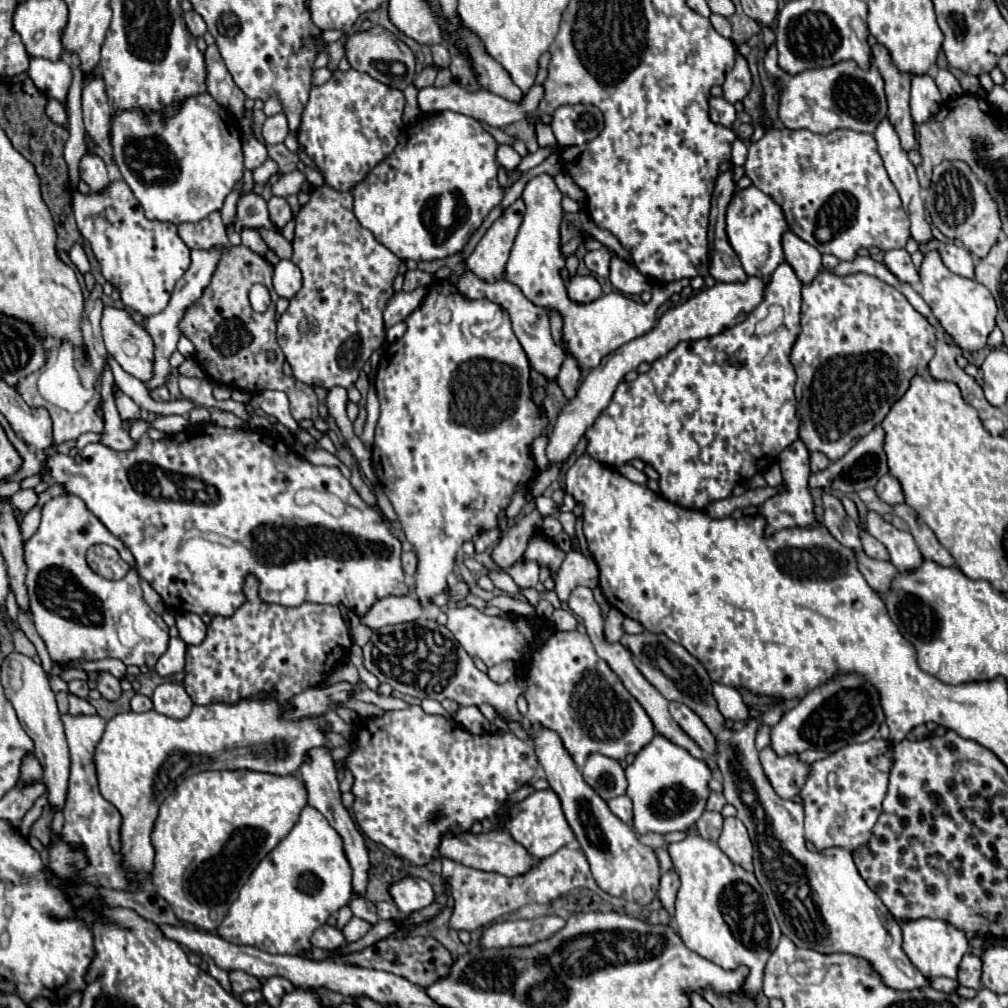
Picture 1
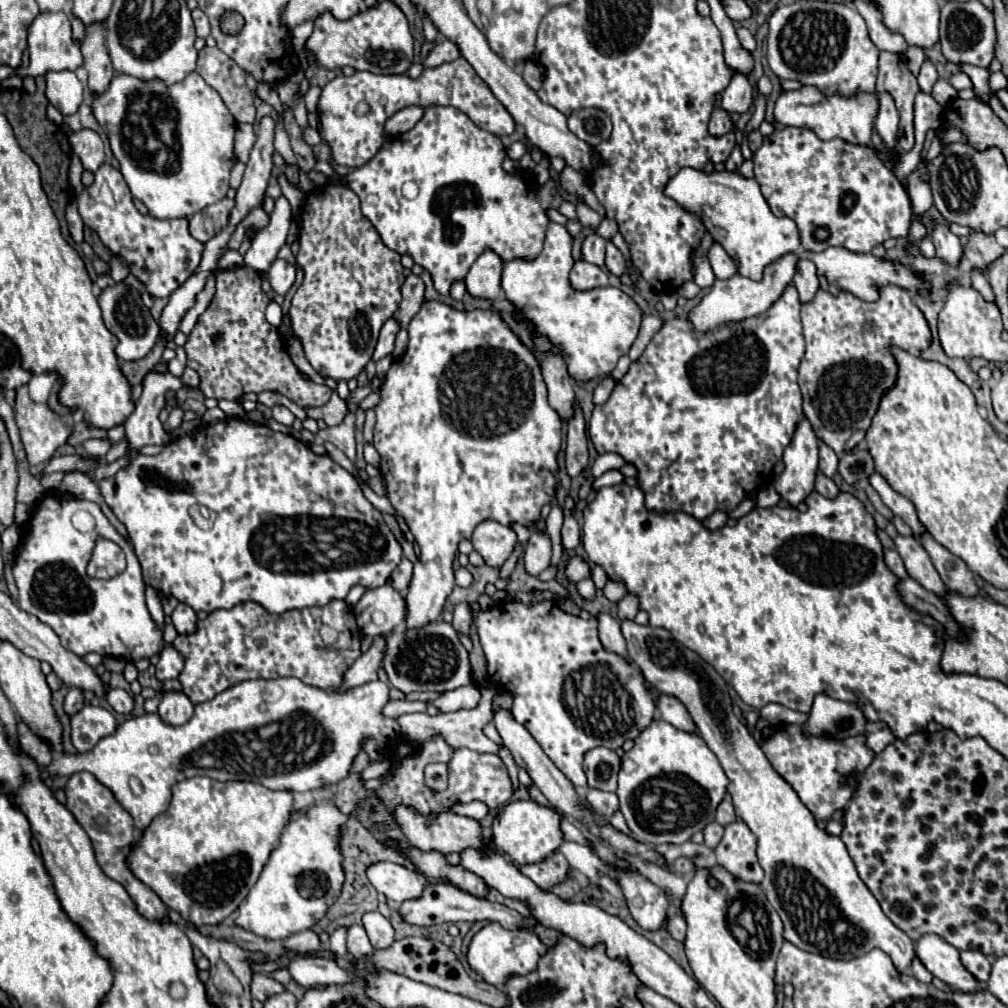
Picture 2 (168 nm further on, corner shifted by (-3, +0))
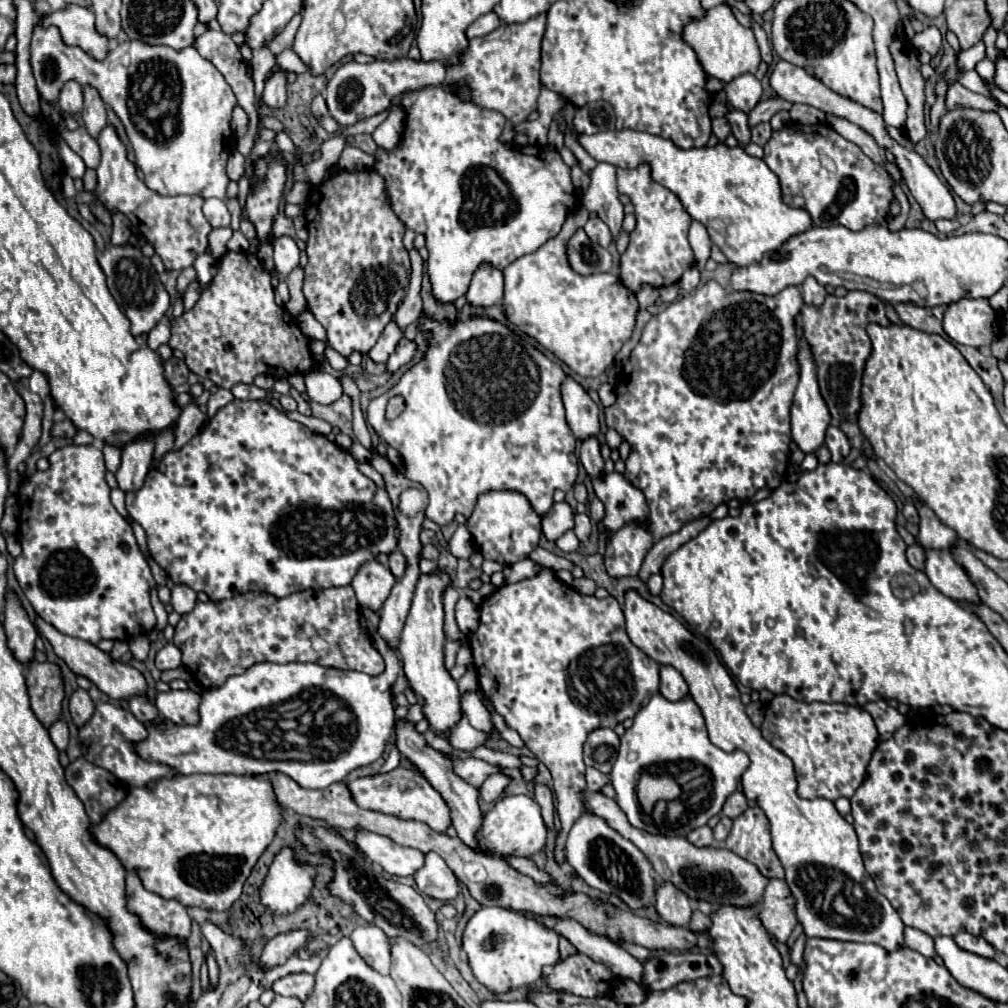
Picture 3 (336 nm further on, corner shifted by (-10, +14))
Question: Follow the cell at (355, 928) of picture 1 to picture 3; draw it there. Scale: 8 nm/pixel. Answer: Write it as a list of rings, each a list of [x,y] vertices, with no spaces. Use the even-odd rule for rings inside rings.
[[[365,924],[353,930],[351,934],[353,948],[357,954],[377,972],[389,974],[389,964],[391,964],[391,948],[389,948],[389,938],[375,926]]]

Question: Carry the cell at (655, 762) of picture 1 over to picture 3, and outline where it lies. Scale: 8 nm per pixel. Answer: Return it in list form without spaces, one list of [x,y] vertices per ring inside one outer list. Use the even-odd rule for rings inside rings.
[[[661,694],[651,696],[647,706],[643,706],[635,718],[633,726],[621,736],[621,748],[617,762],[611,770],[611,784],[617,792],[615,802],[625,812],[631,826],[663,836],[687,836],[691,830],[707,824],[707,820],[721,812],[729,794],[733,794],[741,782],[743,772],[749,766],[749,756],[745,752],[725,752],[717,748],[705,728],[703,714],[691,694],[677,702],[665,700]],[[643,760],[653,760],[653,764],[669,762],[671,776],[681,784],[683,794],[679,800],[669,802],[669,810],[653,810],[653,818],[641,812],[635,800],[635,776],[643,770]]]

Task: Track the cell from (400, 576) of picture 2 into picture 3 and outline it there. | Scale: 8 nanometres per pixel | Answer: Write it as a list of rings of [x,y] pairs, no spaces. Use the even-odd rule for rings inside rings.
[[[395,550],[395,552],[389,554],[389,568],[391,568],[391,572],[393,572],[395,578],[403,576],[403,572],[405,572],[405,558],[403,558],[403,554],[399,550]]]

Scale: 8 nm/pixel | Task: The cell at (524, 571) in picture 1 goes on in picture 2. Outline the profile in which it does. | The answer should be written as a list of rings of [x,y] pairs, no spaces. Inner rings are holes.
[[[532,532],[528,546],[524,550],[524,570],[526,570],[526,574],[538,576],[542,570],[546,570],[550,566],[550,556],[552,556],[552,548],[550,548],[548,534]]]

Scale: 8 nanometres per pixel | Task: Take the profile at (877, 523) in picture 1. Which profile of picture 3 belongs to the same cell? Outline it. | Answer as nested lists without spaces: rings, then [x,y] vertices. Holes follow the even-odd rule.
[[[927,550],[925,574],[931,584],[945,596],[969,604],[983,604],[975,584],[967,576],[965,568],[955,562],[953,554],[947,550]]]

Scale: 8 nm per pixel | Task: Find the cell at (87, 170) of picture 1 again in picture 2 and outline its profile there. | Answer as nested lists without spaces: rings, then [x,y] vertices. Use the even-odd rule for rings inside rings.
[[[94,130],[74,132],[70,136],[70,146],[72,146],[74,154],[80,156],[82,166],[88,172],[96,172],[106,160],[104,148],[102,148],[102,140],[100,140],[100,136]]]

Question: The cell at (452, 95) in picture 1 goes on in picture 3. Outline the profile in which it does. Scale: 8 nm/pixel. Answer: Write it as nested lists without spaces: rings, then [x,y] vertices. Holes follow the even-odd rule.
[[[381,112],[381,114],[377,114],[377,116],[371,116],[371,118],[367,118],[367,120],[357,122],[357,124],[351,126],[351,128],[347,128],[345,134],[347,134],[347,136],[355,136],[355,134],[361,134],[361,132],[373,132],[385,118],[387,118],[387,112]]]

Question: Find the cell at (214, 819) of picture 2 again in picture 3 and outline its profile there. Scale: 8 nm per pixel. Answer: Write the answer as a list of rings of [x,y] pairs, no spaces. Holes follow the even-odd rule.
[[[177,774],[171,778],[153,780],[153,784],[147,784],[145,788],[129,788],[125,794],[125,800],[121,804],[117,804],[113,810],[109,810],[99,824],[91,824],[89,832],[99,846],[111,850],[117,856],[117,860],[121,862],[121,866],[125,870],[133,870],[141,878],[141,884],[145,890],[155,892],[167,900],[177,900],[183,906],[199,906],[203,910],[227,910],[241,896],[243,882],[247,880],[247,876],[249,876],[251,868],[255,866],[255,862],[259,860],[259,856],[265,852],[265,848],[273,840],[279,822],[281,822],[281,806],[275,800],[273,786],[257,776],[233,776],[233,774],[189,774],[189,776],[183,776],[183,774]]]

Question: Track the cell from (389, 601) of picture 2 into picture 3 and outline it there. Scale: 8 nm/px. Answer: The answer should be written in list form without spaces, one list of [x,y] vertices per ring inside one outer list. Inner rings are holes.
[[[369,560],[369,564],[361,564],[357,570],[357,576],[353,576],[353,590],[357,596],[357,602],[363,608],[379,610],[389,596],[391,588],[395,584],[395,576],[389,572],[387,566],[383,566],[377,560]]]

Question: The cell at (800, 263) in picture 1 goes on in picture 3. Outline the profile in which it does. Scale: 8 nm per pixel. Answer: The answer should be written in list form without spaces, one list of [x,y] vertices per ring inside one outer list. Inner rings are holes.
[[[807,278],[803,282],[803,300],[809,306],[821,306],[825,300],[825,288],[815,278]]]

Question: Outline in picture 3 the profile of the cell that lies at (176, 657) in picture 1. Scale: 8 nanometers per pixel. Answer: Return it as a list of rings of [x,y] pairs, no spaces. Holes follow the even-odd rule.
[[[167,644],[163,646],[157,656],[155,656],[155,666],[159,672],[163,670],[173,670],[181,666],[181,650],[175,644]]]

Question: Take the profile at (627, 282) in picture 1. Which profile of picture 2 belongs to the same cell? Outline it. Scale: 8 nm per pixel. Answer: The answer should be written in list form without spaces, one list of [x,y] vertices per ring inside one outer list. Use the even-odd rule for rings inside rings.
[[[608,240],[608,244],[606,244],[606,268],[614,274],[614,276],[622,276],[622,274],[626,274],[628,272],[628,268],[626,268],[626,258],[622,256],[622,252]]]

